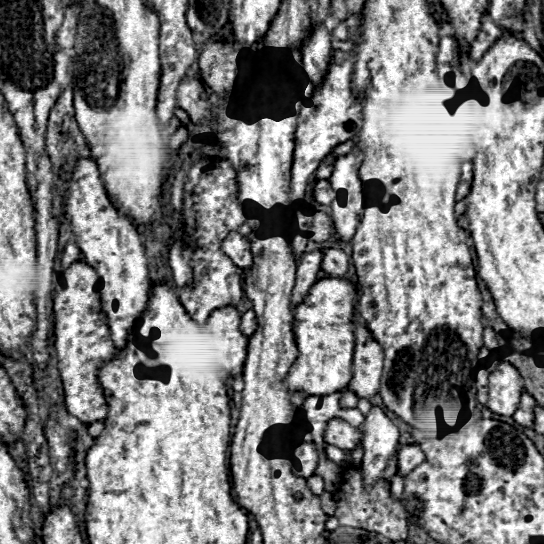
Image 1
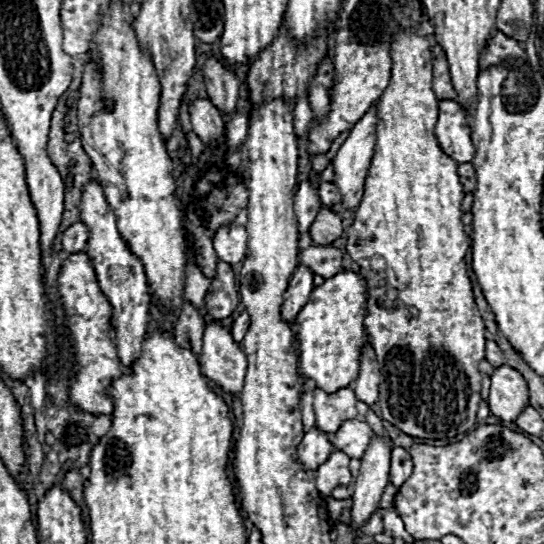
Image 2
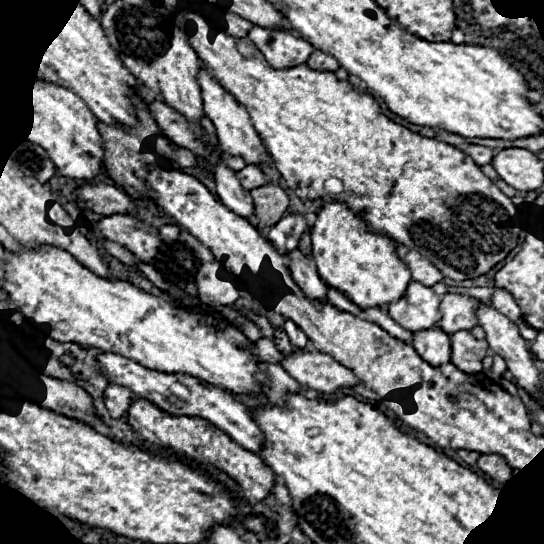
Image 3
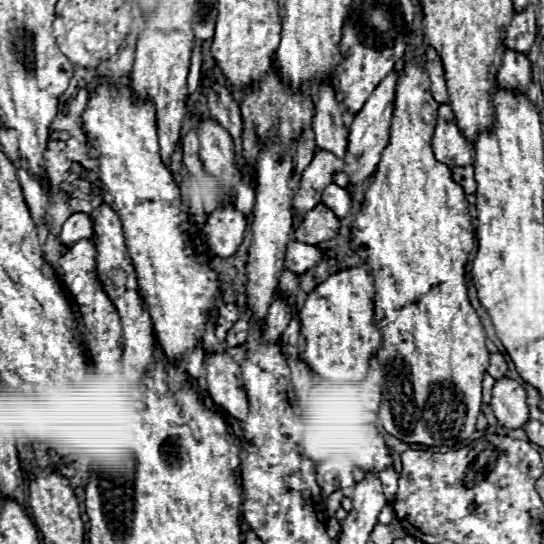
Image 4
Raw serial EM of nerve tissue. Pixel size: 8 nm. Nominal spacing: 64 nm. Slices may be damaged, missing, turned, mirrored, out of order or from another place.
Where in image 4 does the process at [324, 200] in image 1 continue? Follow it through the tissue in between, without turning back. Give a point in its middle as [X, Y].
[336, 197]

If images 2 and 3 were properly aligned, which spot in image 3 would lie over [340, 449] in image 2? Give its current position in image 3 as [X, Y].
[452, 331]

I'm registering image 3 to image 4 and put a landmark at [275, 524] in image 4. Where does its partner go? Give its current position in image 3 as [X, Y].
[469, 429]

